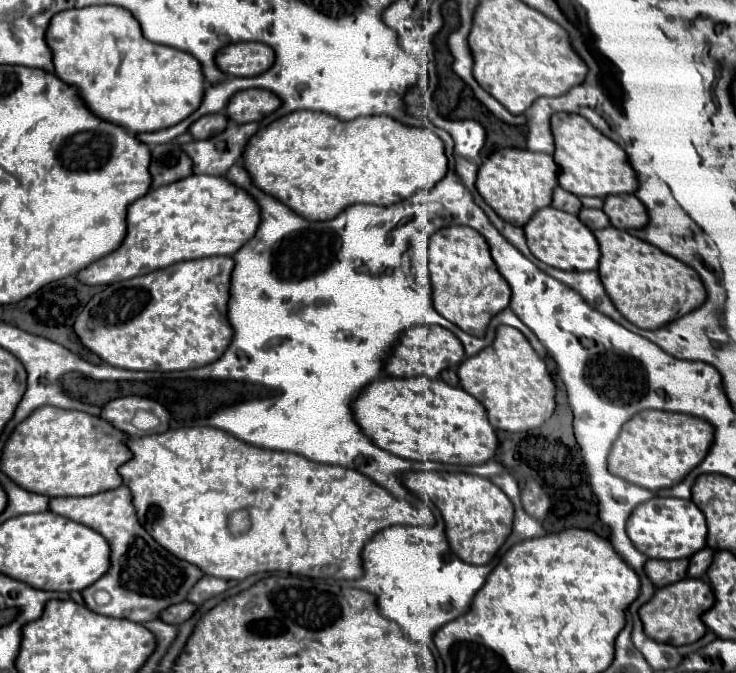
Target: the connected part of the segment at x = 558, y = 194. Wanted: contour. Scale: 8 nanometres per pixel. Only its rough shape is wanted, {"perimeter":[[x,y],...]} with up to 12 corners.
{"perimeter":[[556,187],[552,205],[578,215],[582,203],[576,195]]}

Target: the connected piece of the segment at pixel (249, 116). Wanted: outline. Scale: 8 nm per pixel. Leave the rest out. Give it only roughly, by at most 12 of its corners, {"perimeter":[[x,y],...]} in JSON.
{"perimeter":[[238,91],[226,107],[234,123],[260,121],[282,101],[272,91]]}

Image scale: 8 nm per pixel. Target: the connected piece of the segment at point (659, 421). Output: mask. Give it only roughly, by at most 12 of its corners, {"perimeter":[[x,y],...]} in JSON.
{"perimeter":[[670,411],[636,413],[610,473],[650,491],[698,467],[714,427]]}

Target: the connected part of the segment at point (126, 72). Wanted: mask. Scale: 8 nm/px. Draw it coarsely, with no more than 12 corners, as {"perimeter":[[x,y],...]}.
{"perimeter":[[116,5],[62,11],[56,75],[104,121],[168,129],[204,97],[196,57]]}

